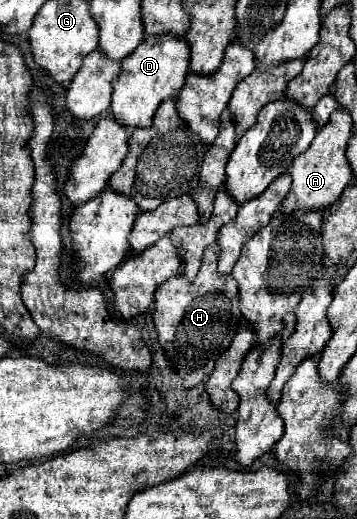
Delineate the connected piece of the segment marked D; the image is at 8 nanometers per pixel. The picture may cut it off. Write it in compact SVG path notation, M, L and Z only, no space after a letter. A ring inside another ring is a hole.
M145 37L145 41L121 61L121 73L113 83L111 115L125 127L149 127L157 107L165 99L177 99L189 73L189 45L177 37Z

